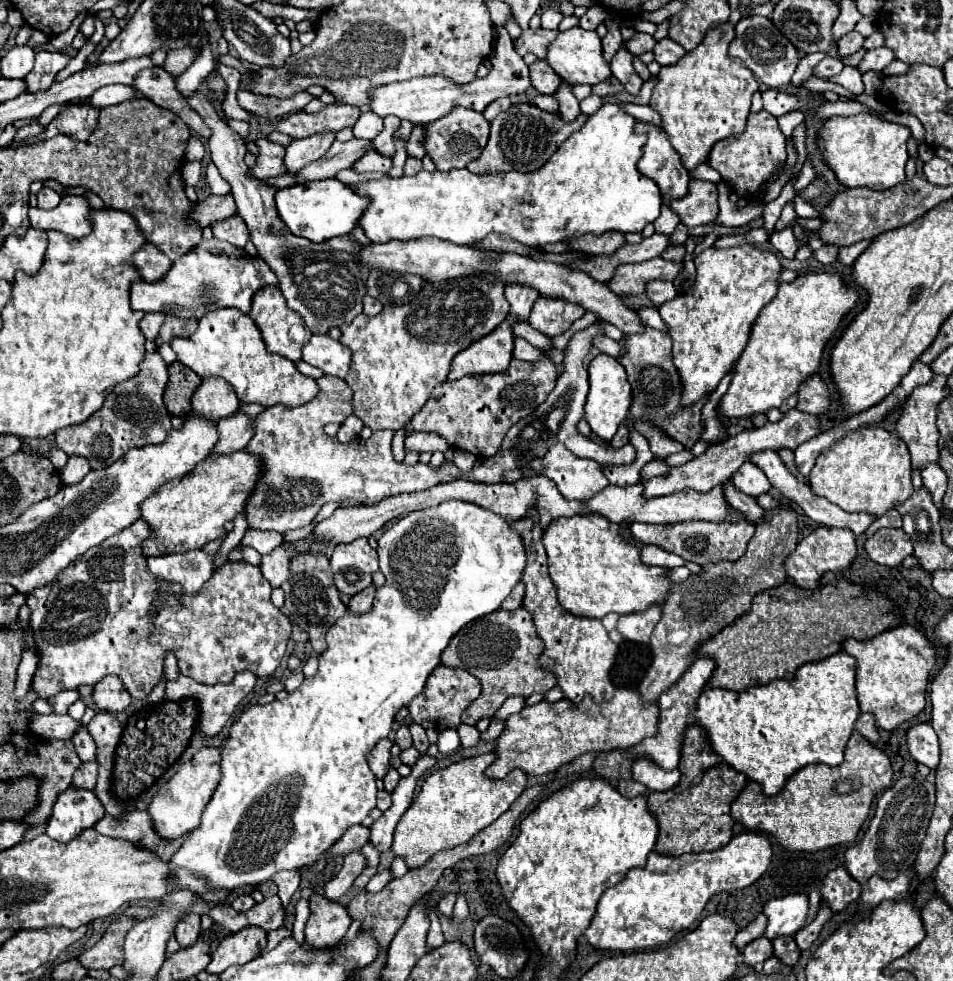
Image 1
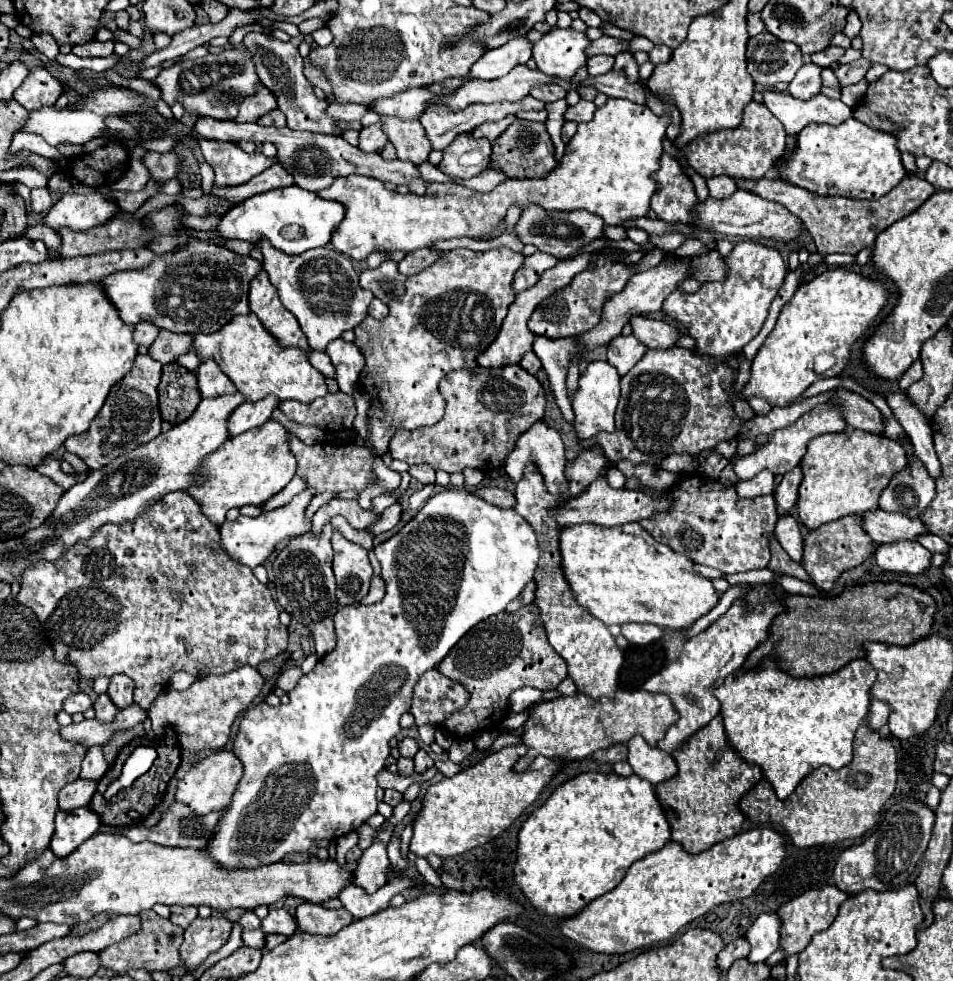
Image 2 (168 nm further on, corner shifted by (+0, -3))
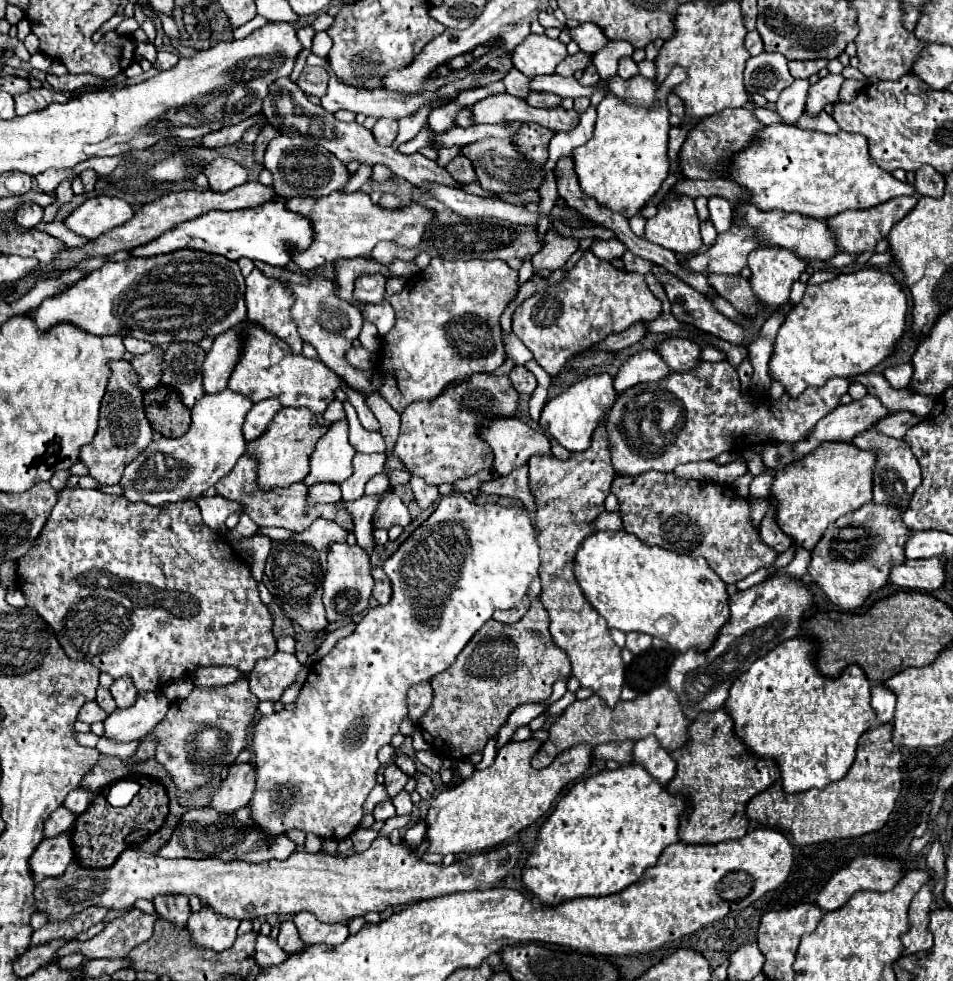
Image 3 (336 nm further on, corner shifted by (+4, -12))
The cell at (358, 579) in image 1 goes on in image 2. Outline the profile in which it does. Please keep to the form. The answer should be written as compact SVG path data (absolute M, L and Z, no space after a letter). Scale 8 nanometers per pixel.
M333 531L331 545L335 551L333 573L337 579L337 603L359 605L369 591L373 567L367 559L367 549L347 541L339 531Z

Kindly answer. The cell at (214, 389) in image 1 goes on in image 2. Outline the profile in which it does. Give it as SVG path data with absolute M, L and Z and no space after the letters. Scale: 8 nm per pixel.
M207 359L197 369L199 379L199 391L201 397L215 397L215 395L231 395L235 393L233 381L219 369L219 365L213 359Z

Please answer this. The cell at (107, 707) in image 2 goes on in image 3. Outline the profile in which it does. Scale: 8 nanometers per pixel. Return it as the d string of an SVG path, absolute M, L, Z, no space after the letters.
M99 688L99 690L97 690L95 702L97 702L107 714L111 714L111 712L117 708L117 706L115 706L115 700L113 700L113 696L111 696L111 692L105 690L105 688Z

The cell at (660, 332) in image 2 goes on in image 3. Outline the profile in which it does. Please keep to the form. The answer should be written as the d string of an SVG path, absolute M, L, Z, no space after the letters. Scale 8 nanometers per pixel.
M665 338L657 344L657 354L663 356L663 362L671 366L671 370L691 370L699 362L701 348L685 338Z

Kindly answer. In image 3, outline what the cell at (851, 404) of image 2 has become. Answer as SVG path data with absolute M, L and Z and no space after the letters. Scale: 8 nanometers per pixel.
M911 412L907 414L889 414L885 418L881 418L879 422L875 422L871 428L879 430L881 434L887 434L891 438L903 438L905 432L915 426L917 422L921 422L917 416L913 416Z

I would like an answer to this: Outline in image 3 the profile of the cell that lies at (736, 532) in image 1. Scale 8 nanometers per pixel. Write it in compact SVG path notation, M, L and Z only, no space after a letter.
M643 472L639 476L617 476L611 484L611 492L619 500L619 510L623 514L623 530L635 534L641 542L667 548L677 554L705 558L711 570L717 570L717 576L725 584L735 584L737 580L747 578L749 574L771 568L779 556L777 550L767 546L755 526L751 526L751 506L745 498L739 498L731 486L721 486L705 480L685 480L677 478L673 472Z

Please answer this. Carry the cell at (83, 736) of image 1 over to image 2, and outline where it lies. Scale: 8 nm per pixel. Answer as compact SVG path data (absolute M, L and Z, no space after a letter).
M91 747L89 753L87 753L87 757L85 757L83 763L81 763L81 773L79 773L79 777L81 777L81 779L87 779L87 781L99 781L99 779L105 775L107 767L109 767L109 765L107 765L105 759L103 759L101 747Z

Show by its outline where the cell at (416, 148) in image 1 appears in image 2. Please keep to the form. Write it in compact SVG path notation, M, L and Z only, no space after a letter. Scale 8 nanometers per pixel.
M527 95L527 97L523 97L521 101L515 101L515 103L501 101L501 103L489 103L489 105L483 105L483 103L467 105L465 109L461 109L461 111L457 111L457 113L453 113L447 105L429 105L427 113L423 113L423 117L421 117L419 121L421 121L421 125L423 125L423 129L425 129L425 135L427 135L427 139L431 141L433 149L441 149L441 151L443 151L445 147L451 145L451 141L453 141L457 135L469 133L469 131L473 131L475 127L479 127L481 123L485 123L485 121L499 121L499 119L503 119L503 117L507 117L507 115L515 115L517 111L527 111L527 109L537 109L537 111L539 111L539 109L545 109L545 103L533 99L531 95Z

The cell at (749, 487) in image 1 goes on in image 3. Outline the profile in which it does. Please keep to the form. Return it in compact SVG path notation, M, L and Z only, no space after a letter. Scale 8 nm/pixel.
M769 474L755 476L753 482L751 482L751 486L749 486L749 496L751 498L769 498L771 482L773 482L773 478Z

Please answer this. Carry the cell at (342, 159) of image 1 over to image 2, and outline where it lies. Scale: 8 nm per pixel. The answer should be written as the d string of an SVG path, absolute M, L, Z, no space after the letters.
M377 121L377 123L373 123L373 125L369 125L369 127L365 127L365 129L361 131L359 149L367 151L367 153L373 153L373 151L385 147L387 141L389 141L389 139L387 139L387 135L385 135L385 131L383 131L381 121Z

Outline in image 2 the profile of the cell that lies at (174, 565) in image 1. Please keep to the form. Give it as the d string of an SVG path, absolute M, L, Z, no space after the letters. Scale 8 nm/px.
M313 487L303 489L299 495L293 497L291 503L287 503L287 505L283 505L279 509L265 511L259 517L239 515L235 521L225 521L219 527L219 531L221 531L221 543L223 543L223 547L227 551L227 555L241 561L241 563L245 563L245 565L249 565L249 567L257 567L273 553L273 549L277 547L279 541L307 533L311 529L311 523L307 523L305 511L307 511L311 499L315 497L315 493L317 491Z

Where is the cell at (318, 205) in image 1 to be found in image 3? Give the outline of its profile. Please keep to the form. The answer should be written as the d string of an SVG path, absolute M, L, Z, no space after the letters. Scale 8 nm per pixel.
M271 200L257 208L245 208L235 212L207 212L199 218L179 224L175 230L155 238L149 244L131 250L131 256L157 256L169 254L181 248L195 248L211 254L221 254L229 260L239 260L241 256L249 260L261 260L271 266L287 266L293 260L293 250L303 252L315 240L313 222L299 212L287 210L283 200Z

